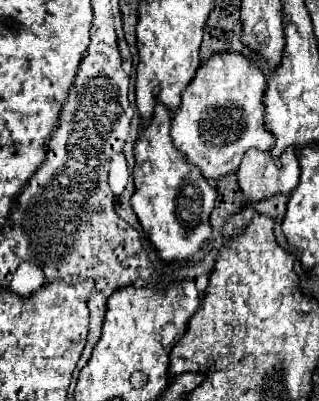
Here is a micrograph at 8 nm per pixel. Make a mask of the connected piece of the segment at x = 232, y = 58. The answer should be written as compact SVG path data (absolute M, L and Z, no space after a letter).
M225 52L225 56L213 56L209 64L201 64L197 76L189 88L185 88L181 108L171 120L171 138L175 148L183 152L209 182L237 172L247 150L271 150L273 136L269 136L263 126L265 86L265 76L257 66L239 54Z

